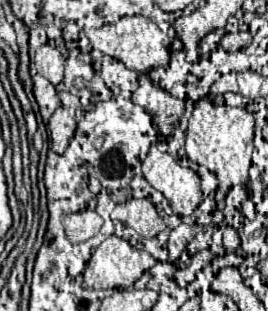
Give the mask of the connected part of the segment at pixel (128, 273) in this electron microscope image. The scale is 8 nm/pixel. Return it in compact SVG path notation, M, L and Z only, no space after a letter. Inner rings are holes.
M116 236L105 239L90 259L86 261L82 286L94 290L130 287L156 264L149 253Z

